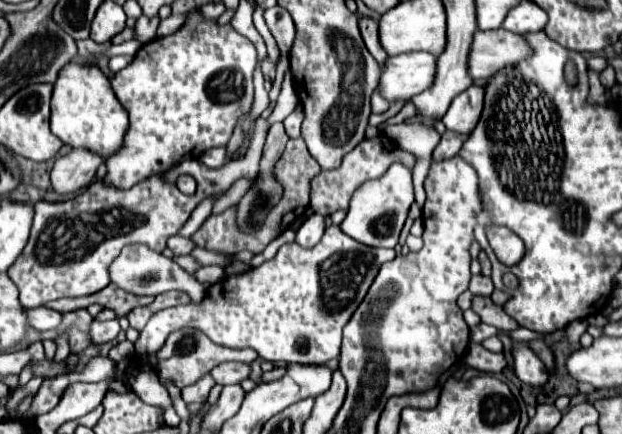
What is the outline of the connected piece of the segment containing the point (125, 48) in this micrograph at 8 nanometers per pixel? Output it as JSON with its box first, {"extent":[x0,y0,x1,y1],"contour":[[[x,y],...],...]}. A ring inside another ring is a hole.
{"extent":[105,41,141,57],"contour":[[[127,41],[127,43],[121,43],[121,45],[111,45],[109,51],[105,51],[107,57],[113,57],[113,55],[135,55],[137,51],[141,49],[141,43],[137,41]]]}

